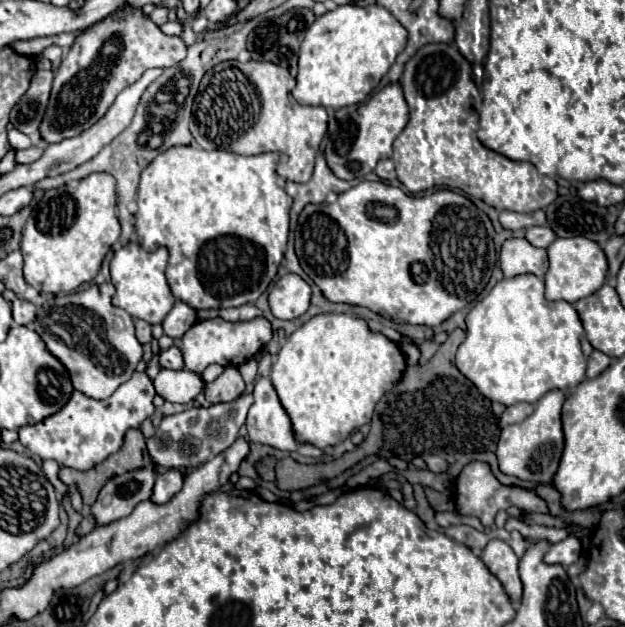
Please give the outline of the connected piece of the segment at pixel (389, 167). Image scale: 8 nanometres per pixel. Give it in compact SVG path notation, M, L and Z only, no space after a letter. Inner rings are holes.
M381 160L381 162L375 166L375 174L377 174L381 180L393 182L393 180L397 178L395 168L393 168L393 160Z

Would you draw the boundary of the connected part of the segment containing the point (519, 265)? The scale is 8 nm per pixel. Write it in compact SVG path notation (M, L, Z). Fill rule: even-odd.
M525 238L505 240L499 260L505 278L519 274L535 274L537 278L543 278L547 272L547 250L531 246Z

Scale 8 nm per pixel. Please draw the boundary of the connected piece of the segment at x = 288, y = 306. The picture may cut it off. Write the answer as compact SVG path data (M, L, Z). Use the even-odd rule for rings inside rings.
M297 274L281 276L269 292L271 314L279 320L293 320L307 312L311 300L309 284Z

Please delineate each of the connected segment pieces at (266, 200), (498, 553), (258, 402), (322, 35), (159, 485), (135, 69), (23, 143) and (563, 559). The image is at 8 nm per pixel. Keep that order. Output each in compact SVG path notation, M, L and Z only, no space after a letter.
M173 146L159 154L143 172L141 172L141 182L137 190L137 204L139 210L135 214L135 232L141 238L141 246L147 252L155 252L159 246L165 246L169 250L169 266L167 266L167 282L171 286L171 292L175 294L177 300L185 302L193 310L205 310L205 308L231 308L231 306L243 306L255 302L271 284L271 280L277 276L279 262L283 260L285 246L287 246L287 234L289 234L289 208L291 208L291 196L285 192L285 184L275 168L279 164L279 156L275 152L265 152L257 156L241 156L225 150L213 150L207 152L199 146Z
M491 540L485 546L481 560L489 568L489 572L493 576L497 576L497 580L503 584L505 592L509 594L509 598L513 602L519 602L523 586L521 586L519 572L517 572L519 558L511 550L511 546L507 542L503 542L503 540Z
M259 378L255 382L253 398L255 402L251 404L245 420L247 436L251 442L269 444L279 450L299 450L301 454L313 456L313 458L323 456L323 450L311 444L297 444L297 440L293 438L291 420L283 410L277 398L277 392L269 380Z
M339 6L319 16L307 30L298 58L293 98L305 106L343 108L363 102L387 74L407 44L407 30L383 6Z
M167 470L155 478L155 486L151 492L153 504L167 504L183 486L183 474L179 470Z
M123 8L99 24L93 24L73 42L55 72L49 106L39 126L41 138L53 144L79 136L103 118L115 102L115 96L139 80L145 70L177 66L185 54L185 42L179 36L165 36L139 8Z
M11 128L9 130L9 142L11 142L11 146L13 148L29 148L31 146L31 140L29 140L29 136L25 136L23 132L19 132L19 130L15 130L15 128Z
M567 536L565 540L551 544L549 552L545 554L547 564L561 564L561 566L571 566L579 560L581 554L581 542L577 536Z

